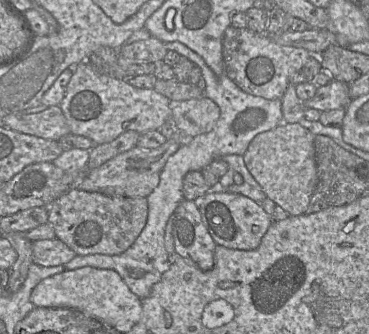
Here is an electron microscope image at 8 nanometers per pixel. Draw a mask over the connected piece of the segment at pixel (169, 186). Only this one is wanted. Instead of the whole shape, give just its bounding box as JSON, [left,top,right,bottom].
[66,42,283,300]

